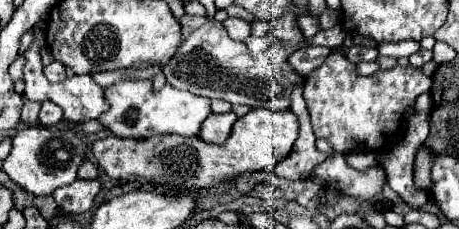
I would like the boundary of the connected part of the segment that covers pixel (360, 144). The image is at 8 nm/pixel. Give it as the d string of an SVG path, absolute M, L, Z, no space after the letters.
M331 51L325 63L305 77L303 99L311 115L315 137L327 139L337 153L349 153L355 149L371 151L371 147L385 147L395 141L401 131L403 115L407 115L415 99L429 89L431 79L411 65L407 65L407 69L395 65L393 69L361 77L343 51Z

